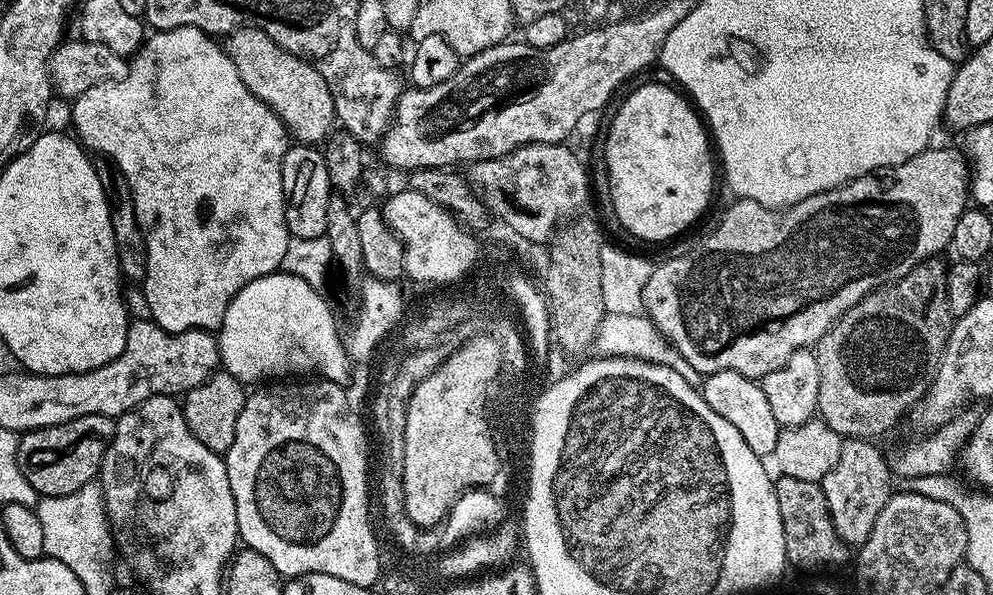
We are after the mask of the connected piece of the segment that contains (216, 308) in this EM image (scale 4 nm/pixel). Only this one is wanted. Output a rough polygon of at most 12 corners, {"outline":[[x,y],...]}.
{"outline":[[197,28],[75,97],[142,289],[216,330],[280,268],[290,133]]}

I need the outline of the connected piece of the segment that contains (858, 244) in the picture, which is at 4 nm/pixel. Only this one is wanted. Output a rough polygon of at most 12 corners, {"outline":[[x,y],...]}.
{"outline":[[965,153],[733,199],[644,311],[751,380],[951,245]]}

